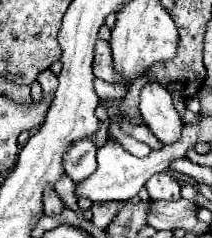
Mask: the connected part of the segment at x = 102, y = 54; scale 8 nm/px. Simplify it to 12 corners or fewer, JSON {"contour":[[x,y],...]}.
{"contour":[[97,40],[93,70],[105,82],[117,84],[111,46]]}

